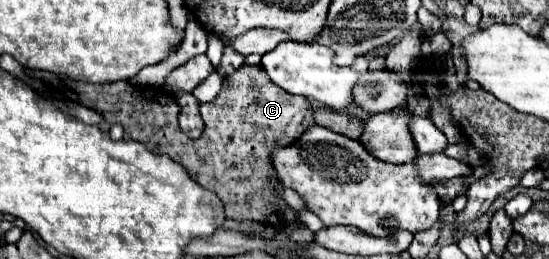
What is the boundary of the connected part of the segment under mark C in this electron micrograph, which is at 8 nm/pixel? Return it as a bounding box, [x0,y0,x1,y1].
[26,64,314,228]

